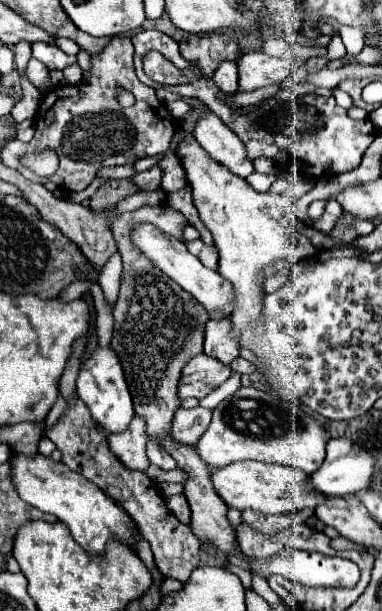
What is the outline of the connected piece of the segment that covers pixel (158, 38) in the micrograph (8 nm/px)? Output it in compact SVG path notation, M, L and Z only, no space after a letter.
M142 30L142 32L138 32L138 34L132 36L132 42L134 42L134 48L136 48L136 50L134 50L136 76L138 76L146 86L150 86L150 88L158 88L158 86L162 86L162 84L150 80L150 78L144 74L144 70L142 70L142 54L146 54L148 50L158 50L160 54L164 54L164 56L166 56L176 68L180 68L180 70L184 70L184 66L188 68L186 60L182 60L182 56L180 56L180 52L178 52L178 44L176 44L170 36L158 32L158 30Z

